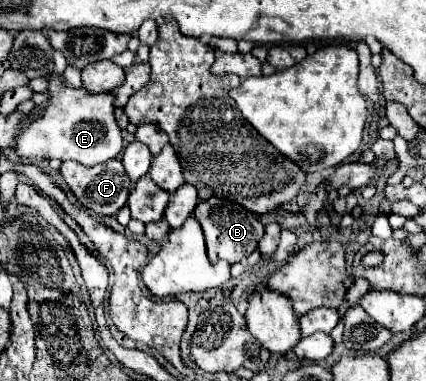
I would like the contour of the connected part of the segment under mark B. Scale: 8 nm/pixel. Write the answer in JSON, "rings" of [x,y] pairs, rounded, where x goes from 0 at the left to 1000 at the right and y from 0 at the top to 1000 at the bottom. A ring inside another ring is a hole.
{"rings":[[[472,522],[458,543],[458,570],[477,596],[486,669],[491,669],[495,690],[509,690],[514,680],[556,690],[575,675],[585,675],[603,654],[603,638],[622,606],[617,585],[608,585],[608,575],[589,554],[580,554],[552,533],[538,533],[538,543],[528,543],[528,538],[519,538],[519,522]]]}

